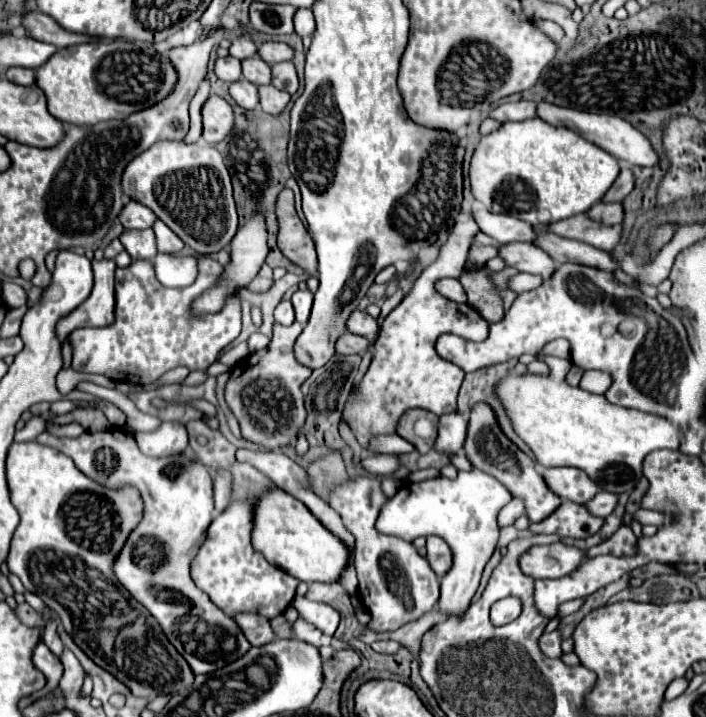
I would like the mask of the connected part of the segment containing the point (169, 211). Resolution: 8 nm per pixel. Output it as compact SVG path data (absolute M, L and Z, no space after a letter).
M159 141L159 145L151 145L147 153L135 157L123 171L123 193L147 205L199 255L221 251L237 233L231 177L221 153L211 145L189 145L183 141Z

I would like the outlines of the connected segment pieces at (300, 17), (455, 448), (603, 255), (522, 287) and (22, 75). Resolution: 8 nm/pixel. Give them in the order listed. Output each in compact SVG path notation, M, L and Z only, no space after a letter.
M297 9L295 17L293 17L293 23L295 23L297 35L301 35L301 37L313 35L313 31L315 31L315 19L313 19L311 9Z
M461 413L441 415L435 451L445 455L457 455L459 451L463 451L465 437L467 437L467 419Z
M547 233L547 237L543 237L543 241L539 241L539 247L543 247L543 251L549 253L555 263L571 261L571 263L601 267L607 271L615 271L619 267L617 261L611 259L611 255L607 251L599 251L587 243L563 239L553 233Z
M517 273L509 279L509 289L519 295L519 293L525 293L525 291L537 289L541 283L543 283L543 277L535 277L531 273Z
M7 69L7 79L17 85L33 85L35 83L35 71L33 69Z

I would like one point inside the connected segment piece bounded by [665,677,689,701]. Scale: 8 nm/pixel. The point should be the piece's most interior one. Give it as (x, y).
(679, 685)

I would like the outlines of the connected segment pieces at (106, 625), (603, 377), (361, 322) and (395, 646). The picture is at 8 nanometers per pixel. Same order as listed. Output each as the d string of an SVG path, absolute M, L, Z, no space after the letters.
M37 441L13 443L7 451L7 487L11 503L19 511L19 525L11 539L7 567L15 573L27 591L43 599L43 603L57 613L65 631L73 641L101 667L123 681L133 695L151 697L143 685L151 685L161 693L179 693L185 685L193 683L193 671L177 649L167 641L161 627L149 611L137 603L117 583L111 565L121 551L129 533L141 521L141 497L135 489L111 491L91 481L73 465L71 457L53 447L39 445Z
M585 371L579 387L589 391L589 393L603 395L611 387L611 375L609 373L599 373L599 371Z
M355 311L351 313L351 317L347 319L347 331L351 333L357 333L357 335L363 335L363 337L373 337L377 333L379 325L377 325L377 319L369 317L367 313L363 311Z
M375 641L373 645L371 645L377 653L383 653L383 655L393 655L393 653L397 653L399 651L399 643L395 643L395 641Z

